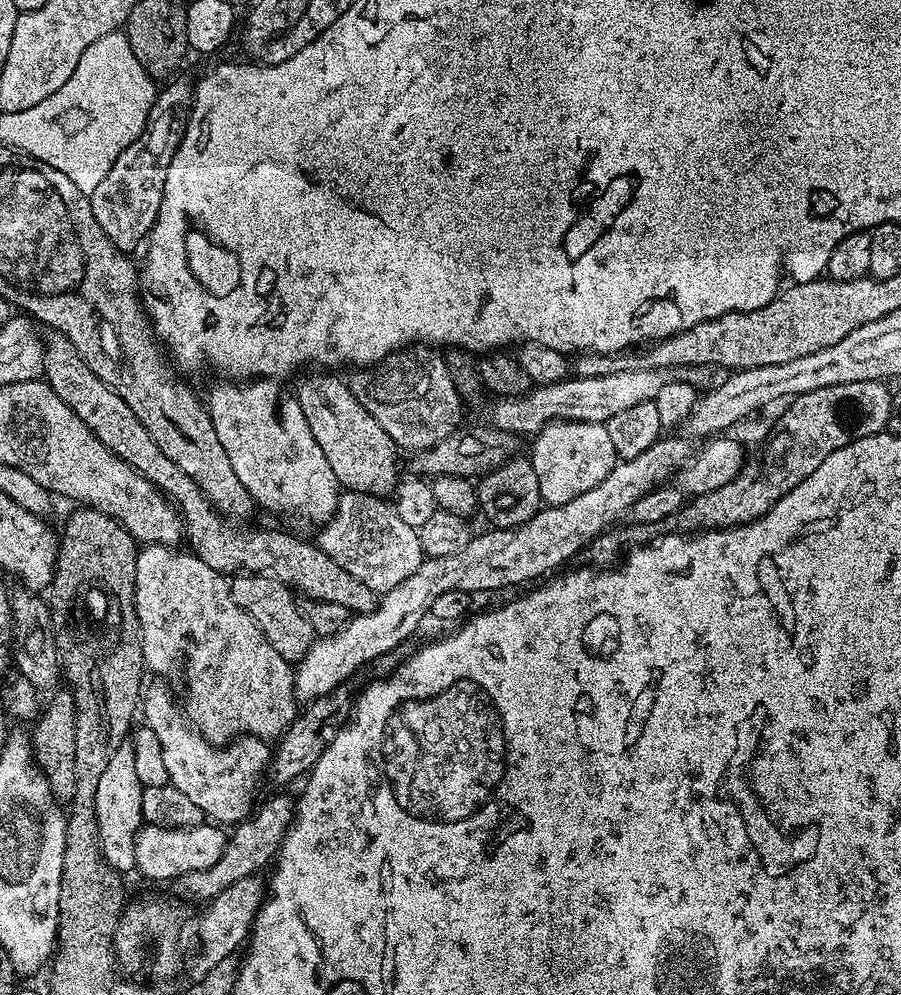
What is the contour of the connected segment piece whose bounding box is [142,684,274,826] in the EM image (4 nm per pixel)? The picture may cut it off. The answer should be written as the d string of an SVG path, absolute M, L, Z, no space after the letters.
M152 684L149 688L147 685L143 689L142 720L143 716L143 723L154 730L162 746L168 783L182 790L186 798L191 798L209 821L220 826L235 826L252 815L260 779L263 776L265 779L274 755L269 741L241 734L223 746L209 744L208 739L188 723L177 697L175 700L164 684Z

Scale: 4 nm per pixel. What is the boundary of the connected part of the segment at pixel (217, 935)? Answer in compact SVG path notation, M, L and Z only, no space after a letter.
M259 875L242 878L242 882L234 882L234 886L222 890L222 894L218 894L207 903L205 908L208 909L194 924L196 936L200 939L200 953L192 964L193 977L204 976L206 970L218 966L222 958L233 955L237 951L235 948L249 939L252 925L255 924L256 916L260 913L260 906L266 900L266 884L260 879Z

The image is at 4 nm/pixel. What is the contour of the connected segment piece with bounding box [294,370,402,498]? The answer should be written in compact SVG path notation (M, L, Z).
M320 370L313 372L316 372L313 376L301 375L299 377L299 379L301 378L300 385L294 392L294 399L302 406L302 414L306 414L306 422L314 434L314 442L318 442L318 446L322 446L322 454L326 454L326 462L330 462L330 470L334 470L336 483L340 485L341 489L350 492L391 497L402 476L400 473L400 468L402 472L401 453L398 451L396 443L390 438L390 434L386 434L386 430L382 430L382 426L378 426L374 414L370 414L370 410L366 410L366 406L362 406L362 402L358 402L354 398L347 383L336 377L339 375L325 374Z

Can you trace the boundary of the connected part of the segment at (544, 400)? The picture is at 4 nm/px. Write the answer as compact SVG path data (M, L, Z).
M706 365L676 367L652 370L624 370L621 373L606 374L605 377L582 377L573 375L567 380L553 384L538 384L520 396L505 396L497 399L492 408L491 423L495 427L524 436L526 432L535 434L554 420L573 420L574 422L594 422L607 424L614 414L622 414L638 402L650 402L656 399L658 390L666 382L681 380L693 384L698 390L713 387L713 369Z

